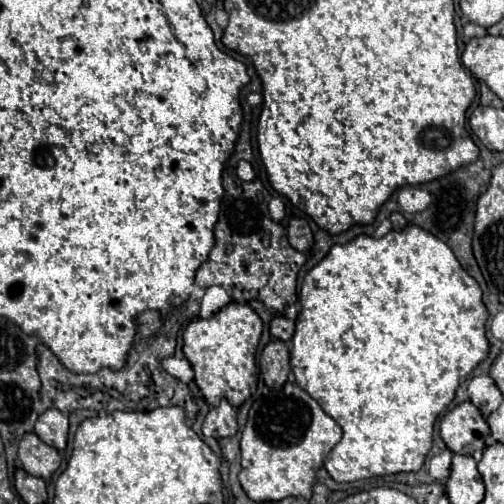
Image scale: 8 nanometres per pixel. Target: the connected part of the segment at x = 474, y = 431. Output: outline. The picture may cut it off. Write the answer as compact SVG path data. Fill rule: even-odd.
M472 401L456 405L440 421L442 441L450 451L460 455L472 455L476 449L484 449L488 435L490 427Z

